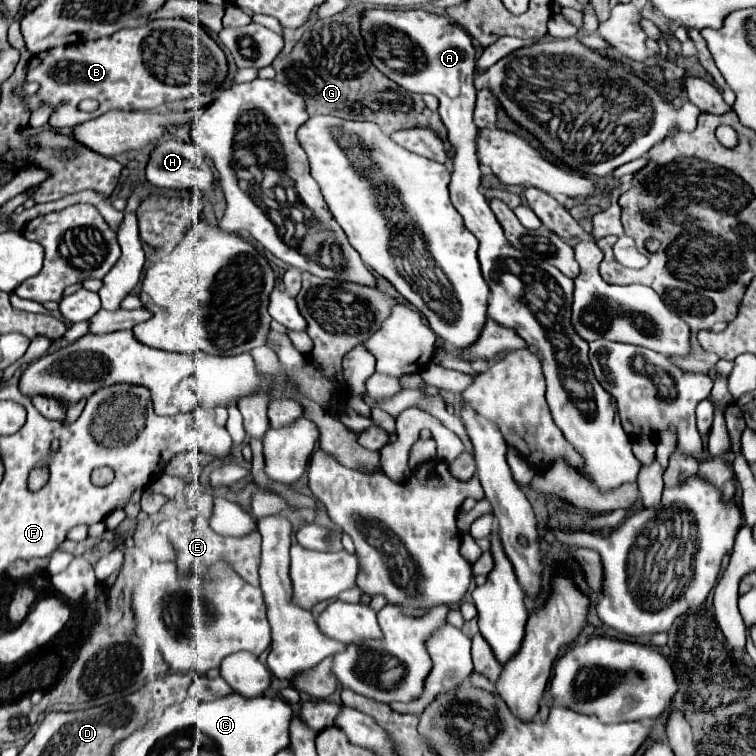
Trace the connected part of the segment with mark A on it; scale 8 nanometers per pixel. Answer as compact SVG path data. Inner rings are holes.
M375 8L375 10L365 10L365 14L361 16L361 36L365 38L367 54L369 54L371 62L377 66L379 72L383 72L389 80L397 82L401 88L405 88L409 92L411 90L415 90L415 92L425 90L429 94L435 94L439 98L439 102L441 102L439 104L439 114L443 118L443 124L449 130L449 142L455 148L453 178L451 178L451 186L449 186L451 202L459 210L459 214L463 216L467 230L479 240L477 256L479 256L479 262L481 262L481 272L483 272L483 278L487 280L487 284L491 288L489 318L493 318L495 322L499 322L505 328L515 330L517 336L521 336L527 342L527 350L537 354L537 358L541 360L543 376L547 380L547 404L551 408L553 420L563 430L563 436L585 458L585 470L589 472L591 482L597 488L601 488L601 490L615 490L615 488L619 488L625 482L635 482L637 480L637 472L641 468L641 462L631 452L631 442L629 442L629 436L625 434L625 430L621 426L621 420L617 418L617 408L615 408L613 398L601 388L601 384L593 376L593 368L591 368L589 358L587 358L587 350L589 350L587 342L579 338L579 334L573 330L573 324L571 324L569 306L573 302L573 280L563 276L549 262L533 260L533 258L521 254L517 248L513 248L507 242L507 238L503 236L503 228L497 222L493 210L489 208L487 198L479 192L481 170L479 170L477 146L475 146L477 126L473 124L475 94L477 94L477 90L473 86L475 48L473 48L473 42L471 42L469 34L447 16L437 16L437 14L431 14L431 12L425 12L425 10L381 10L381 8ZM383 22L387 22L387 26L399 30L401 34L405 34L409 38L409 44L411 44L411 48L407 50L407 46L401 44L401 40L391 40L393 66L389 66L383 58L379 58L375 48L373 48L375 46L375 38L371 36L371 30L375 26L381 26Z

